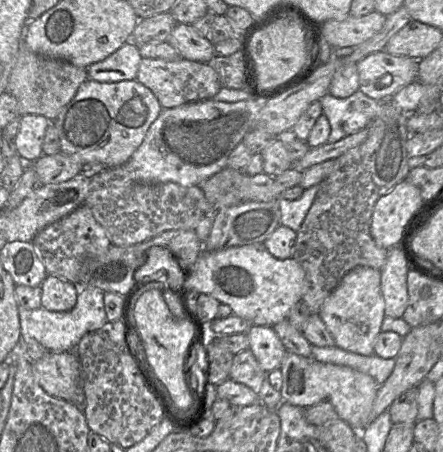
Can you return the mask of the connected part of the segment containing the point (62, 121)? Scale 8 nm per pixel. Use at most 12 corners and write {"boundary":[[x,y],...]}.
{"boundary":[[88,78],[52,123],[62,153],[112,168],[162,110],[136,79]]}

